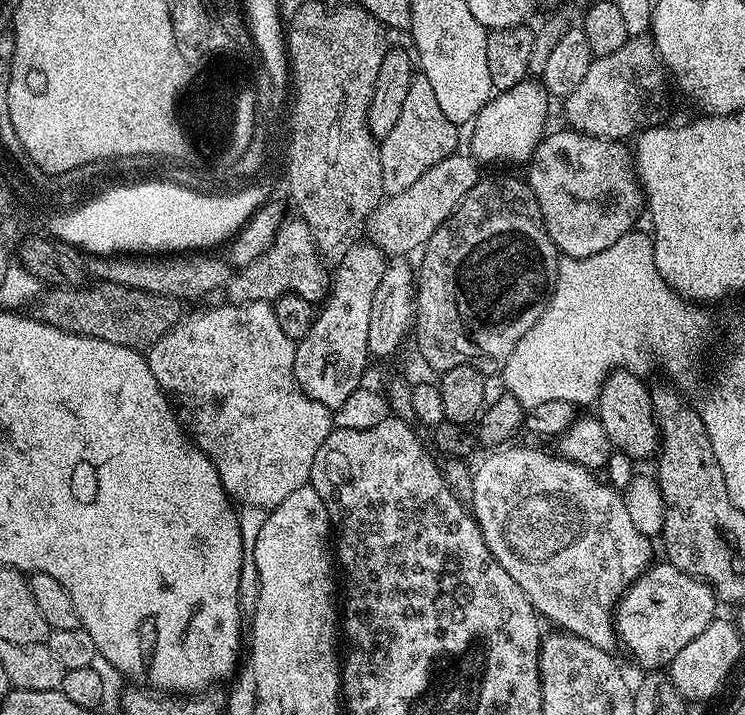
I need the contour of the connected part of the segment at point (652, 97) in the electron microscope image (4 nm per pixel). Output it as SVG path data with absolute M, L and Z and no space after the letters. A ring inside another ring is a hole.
M633 35L614 54L597 56L590 70L570 95L563 97L567 127L603 140L627 141L644 131L665 123L668 92L664 89L666 69L656 55L656 45L647 35Z

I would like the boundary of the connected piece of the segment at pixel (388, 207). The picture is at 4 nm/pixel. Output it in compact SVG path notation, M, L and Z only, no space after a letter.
M457 154L450 158L442 158L438 166L430 166L414 186L402 190L402 194L394 194L381 200L366 221L367 239L375 244L385 257L404 258L407 252L423 249L427 240L458 210L458 206L474 190L474 186L482 179L482 168L471 155Z

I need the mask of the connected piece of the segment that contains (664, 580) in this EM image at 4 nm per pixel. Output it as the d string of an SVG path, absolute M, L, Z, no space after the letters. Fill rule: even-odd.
M667 562L651 565L628 587L614 609L617 639L646 670L671 665L678 651L716 618L718 601L707 581L694 579Z

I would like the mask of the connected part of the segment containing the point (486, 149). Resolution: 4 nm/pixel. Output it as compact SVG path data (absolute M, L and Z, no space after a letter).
M529 78L505 92L496 92L486 106L482 106L471 125L471 155L481 165L520 164L527 165L534 150L546 135L544 123L548 120L550 97L539 79Z

